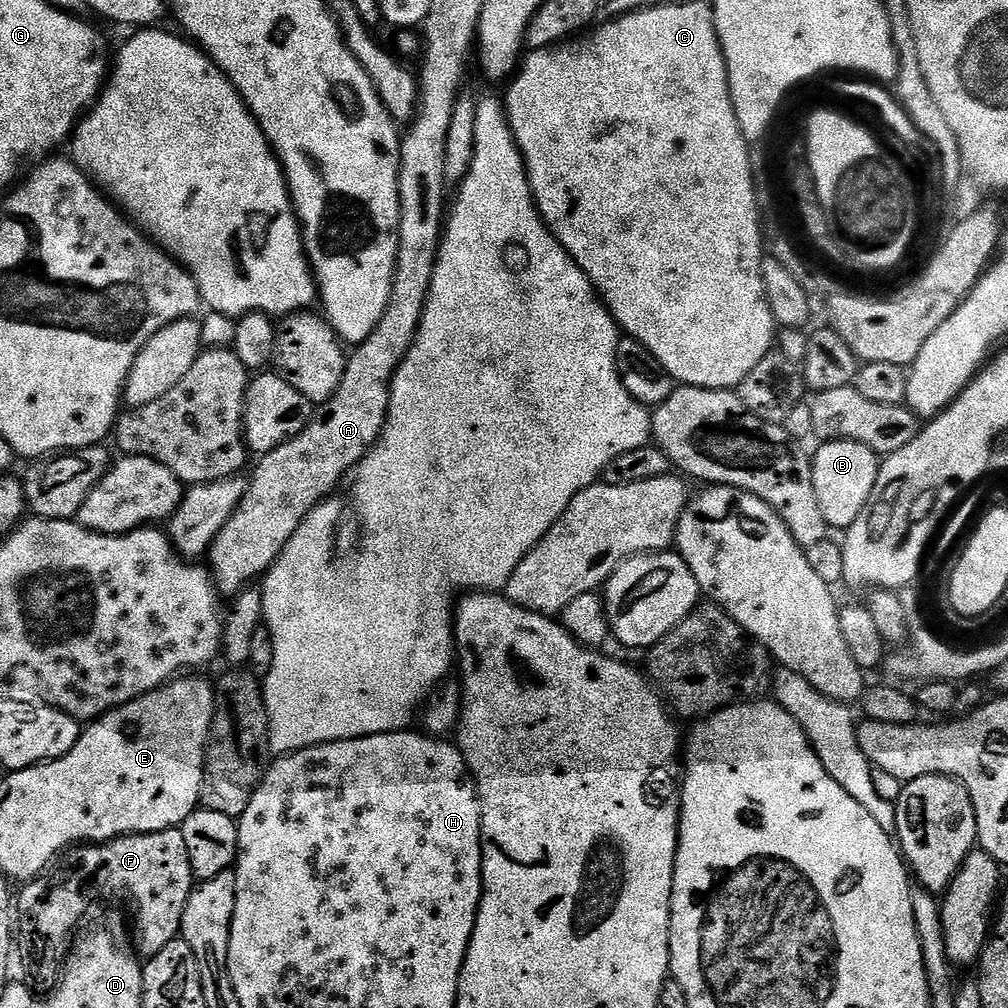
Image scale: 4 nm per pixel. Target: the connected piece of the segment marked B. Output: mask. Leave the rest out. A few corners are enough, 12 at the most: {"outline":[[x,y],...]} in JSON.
{"outline":[[825,440],[811,457],[829,529],[858,522],[881,457],[853,440]]}

